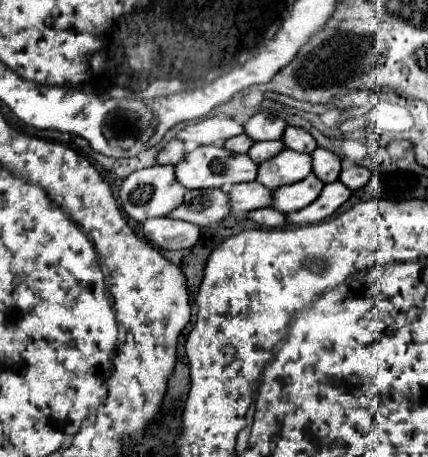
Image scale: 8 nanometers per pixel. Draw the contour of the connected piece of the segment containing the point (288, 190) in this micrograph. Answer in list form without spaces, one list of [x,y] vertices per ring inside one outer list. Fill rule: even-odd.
[[[311,173],[293,185],[279,187],[273,191],[273,207],[277,207],[279,211],[285,211],[285,213],[299,211],[319,197],[323,185],[325,183],[321,179],[317,179],[315,173]]]

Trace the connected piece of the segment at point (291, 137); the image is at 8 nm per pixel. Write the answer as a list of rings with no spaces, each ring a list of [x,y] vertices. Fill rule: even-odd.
[[[287,127],[283,133],[283,143],[287,149],[299,151],[299,153],[313,153],[317,149],[315,139],[301,127]]]

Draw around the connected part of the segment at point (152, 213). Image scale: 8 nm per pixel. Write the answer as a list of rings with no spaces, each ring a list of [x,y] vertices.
[[[153,165],[153,167],[131,173],[121,185],[119,199],[121,199],[123,211],[131,219],[143,223],[149,217],[167,217],[175,207],[179,207],[183,203],[185,193],[187,193],[187,189],[177,181],[173,165]]]

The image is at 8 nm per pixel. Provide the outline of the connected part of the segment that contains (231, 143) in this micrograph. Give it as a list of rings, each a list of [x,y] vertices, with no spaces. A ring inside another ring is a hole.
[[[241,133],[237,137],[231,137],[231,139],[225,141],[225,149],[233,151],[233,153],[247,153],[251,145],[253,145],[253,139],[249,135],[245,135],[245,133]]]

